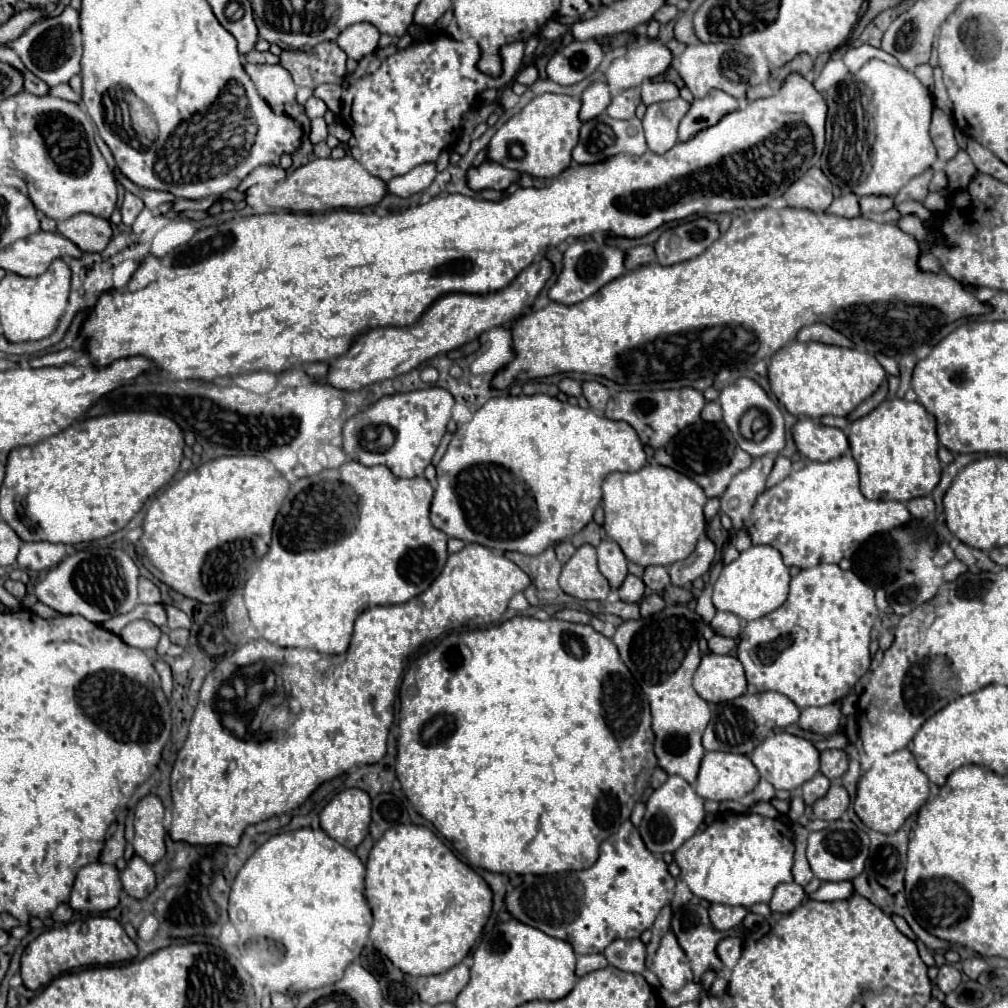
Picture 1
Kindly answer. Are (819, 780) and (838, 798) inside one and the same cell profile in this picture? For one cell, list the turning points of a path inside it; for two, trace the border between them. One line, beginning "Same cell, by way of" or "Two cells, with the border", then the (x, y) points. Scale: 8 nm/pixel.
Two cells, with the border (809, 808), (813, 805), (815, 800), (824, 798), (824, 795), (826, 795), (826, 793), (830, 790), (831, 784), (833, 782)

